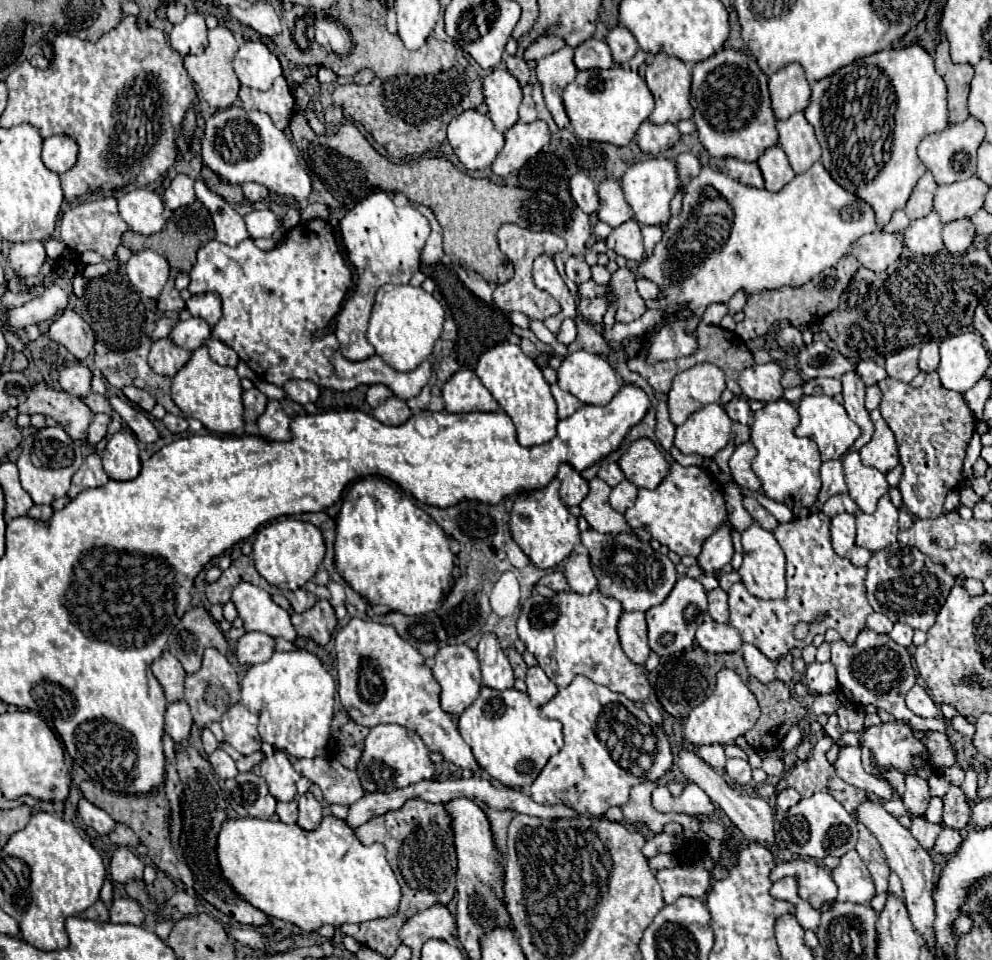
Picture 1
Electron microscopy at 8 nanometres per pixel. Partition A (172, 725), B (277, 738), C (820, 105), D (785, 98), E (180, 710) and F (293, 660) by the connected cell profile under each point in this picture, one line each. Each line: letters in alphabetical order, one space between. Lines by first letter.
A E
B F
C
D

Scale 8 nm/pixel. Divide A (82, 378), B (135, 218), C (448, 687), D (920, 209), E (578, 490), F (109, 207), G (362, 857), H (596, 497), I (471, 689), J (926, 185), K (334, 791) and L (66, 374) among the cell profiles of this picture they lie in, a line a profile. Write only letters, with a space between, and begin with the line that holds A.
A L
B
C I
D J
E
F
G
H
K

